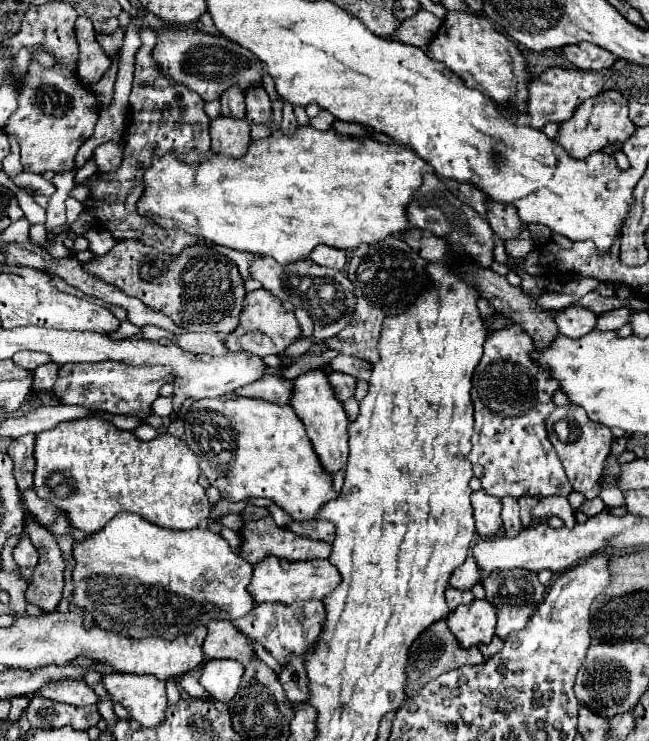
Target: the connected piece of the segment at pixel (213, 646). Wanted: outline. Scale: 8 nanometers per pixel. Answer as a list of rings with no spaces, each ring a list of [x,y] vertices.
[[[212,621],[208,625],[208,635],[204,639],[206,659],[214,657],[232,657],[240,663],[246,663],[254,651],[246,643],[246,635],[228,621]]]

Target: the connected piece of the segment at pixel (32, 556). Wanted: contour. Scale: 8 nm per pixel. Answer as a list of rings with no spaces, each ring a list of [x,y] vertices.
[[[26,533],[20,535],[20,541],[14,547],[14,561],[18,563],[18,567],[28,567],[28,569],[36,567],[38,563],[38,551]]]

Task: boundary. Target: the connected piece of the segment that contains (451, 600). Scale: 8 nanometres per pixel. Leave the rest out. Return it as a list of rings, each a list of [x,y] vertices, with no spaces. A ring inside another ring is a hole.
[[[448,587],[448,591],[446,591],[446,603],[448,603],[448,607],[450,607],[450,611],[454,609],[454,607],[458,607],[458,605],[468,605],[468,603],[472,603],[474,601],[474,595],[470,593],[470,591],[460,591],[460,589],[454,589],[454,587]]]

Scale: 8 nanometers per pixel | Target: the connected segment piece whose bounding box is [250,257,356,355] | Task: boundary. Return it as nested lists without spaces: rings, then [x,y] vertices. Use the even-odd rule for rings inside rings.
[[[262,257],[252,263],[250,273],[252,279],[260,281],[264,289],[272,291],[280,301],[290,301],[294,307],[302,307],[314,321],[312,337],[300,337],[292,343],[292,347],[300,349],[300,355],[308,353],[314,343],[338,335],[348,325],[348,317],[354,313],[354,305],[356,305],[354,285],[342,271],[334,273],[332,269],[320,267],[310,259],[302,259],[300,263],[280,265],[272,257]]]

